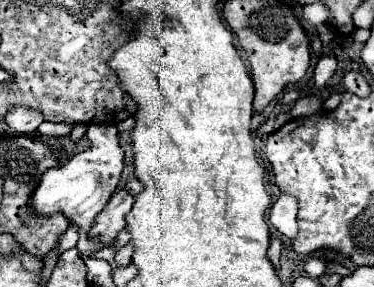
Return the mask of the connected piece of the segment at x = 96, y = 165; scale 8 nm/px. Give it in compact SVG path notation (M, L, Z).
M90 124L88 138L91 140L91 146L79 152L77 156L73 156L69 162L57 168L49 168L43 174L35 194L31 196L31 208L43 216L61 212L65 214L67 220L79 226L81 236L87 236L95 216L105 208L105 204L117 190L117 182L123 172L125 150L119 144L118 134L114 124Z

